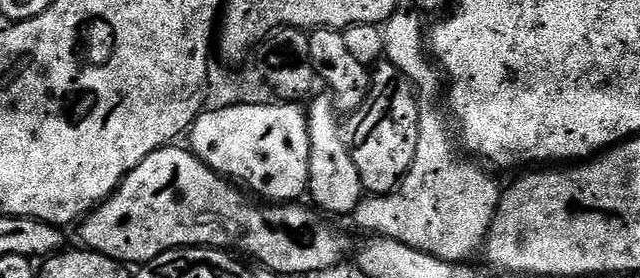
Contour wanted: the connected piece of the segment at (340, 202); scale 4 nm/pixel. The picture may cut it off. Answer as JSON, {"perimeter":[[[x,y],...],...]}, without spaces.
{"perimeter":[[[322,94],[322,96],[316,95],[314,99],[310,101],[311,105],[306,105],[305,111],[307,113],[307,125],[309,126],[309,178],[307,179],[307,192],[309,196],[312,196],[315,201],[313,201],[314,207],[316,209],[322,210],[324,213],[332,212],[335,216],[347,216],[350,217],[357,205],[365,198],[365,189],[363,183],[361,182],[361,174],[357,174],[357,166],[353,166],[353,158],[351,157],[351,146],[350,143],[339,133],[339,121],[341,121],[341,116],[336,112],[334,108],[334,102],[331,97],[327,94]]]}

